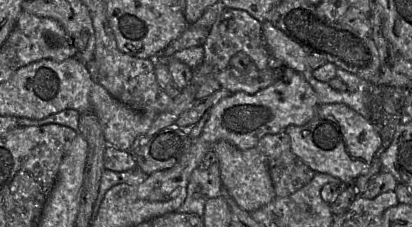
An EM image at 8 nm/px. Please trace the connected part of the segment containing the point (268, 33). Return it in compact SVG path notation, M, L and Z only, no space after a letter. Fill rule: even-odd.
M270 21L262 24L262 33L272 58L281 60L296 72L309 74L308 53Z

